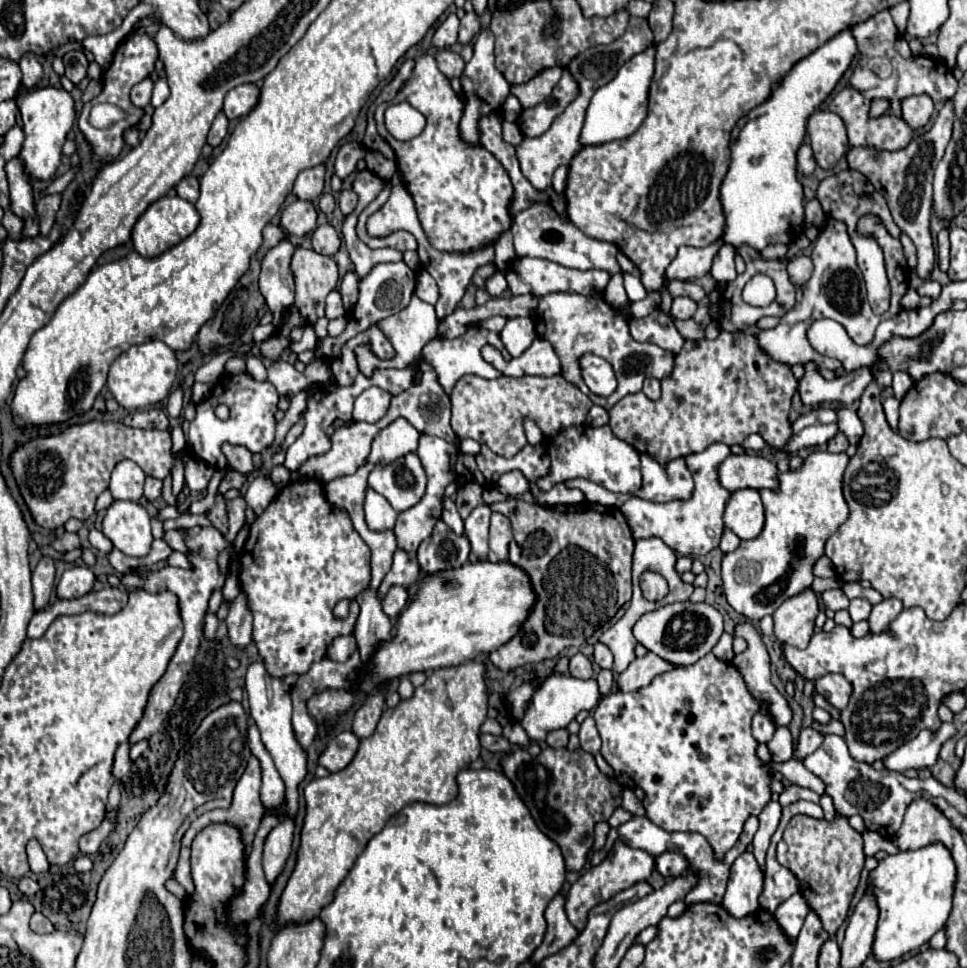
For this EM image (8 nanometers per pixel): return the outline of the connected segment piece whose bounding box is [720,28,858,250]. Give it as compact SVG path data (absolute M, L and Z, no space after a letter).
M850 28L842 30L810 56L802 58L784 76L772 96L738 122L732 138L736 140L738 132L742 132L738 142L732 142L732 162L720 186L720 198L726 216L726 230L722 236L724 242L732 244L734 248L740 244L750 244L756 250L764 250L768 244L788 244L802 232L804 196L802 184L796 178L796 152L804 142L809 116L830 96L842 74L852 64L856 52L858 46L850 34Z

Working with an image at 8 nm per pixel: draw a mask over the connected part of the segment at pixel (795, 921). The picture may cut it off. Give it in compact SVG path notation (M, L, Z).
M794 894L790 896L786 902L780 904L780 908L774 912L776 922L780 924L782 932L786 934L786 938L790 942L796 942L800 930L802 930L802 922L806 920L806 914L810 912L810 906L806 902L806 898L802 898L802 894Z

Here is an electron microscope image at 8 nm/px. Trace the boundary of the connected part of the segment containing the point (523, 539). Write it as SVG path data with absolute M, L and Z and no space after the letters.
M508 498L504 502L492 504L490 508L494 512L502 512L512 522L514 542L510 546L508 562L528 574L532 590L536 594L536 602L518 634L498 650L490 652L490 660L494 666L498 666L500 670L508 670L530 662L542 662L546 658L556 658L564 648L580 646L582 638L590 638L626 602L630 602L634 536L630 534L630 526L618 508L604 508L592 502L542 508L538 504L528 504L520 498Z

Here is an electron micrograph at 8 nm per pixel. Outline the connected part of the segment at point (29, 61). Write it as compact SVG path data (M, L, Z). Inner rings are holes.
M24 54L18 64L20 64L20 70L24 74L22 84L26 88L34 88L42 78L42 64L40 64L38 56L36 54Z

